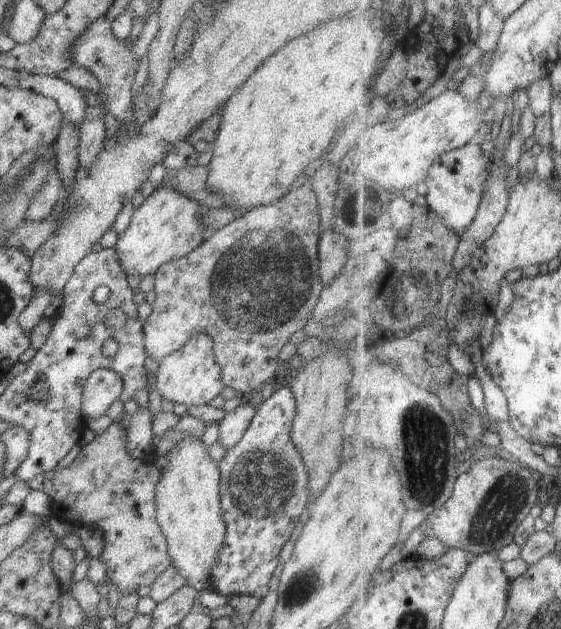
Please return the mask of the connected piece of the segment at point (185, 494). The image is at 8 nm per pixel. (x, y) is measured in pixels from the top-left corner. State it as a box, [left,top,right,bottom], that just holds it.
[154,432,226,592]

